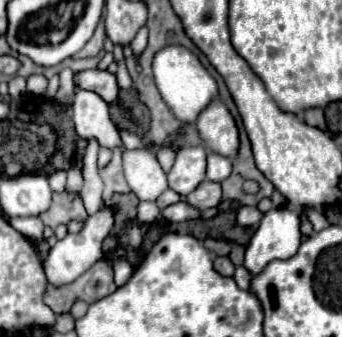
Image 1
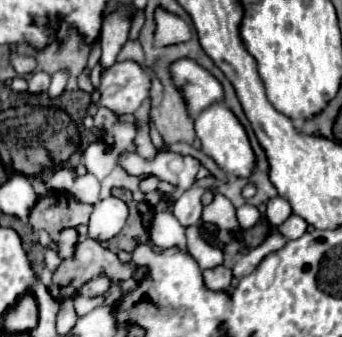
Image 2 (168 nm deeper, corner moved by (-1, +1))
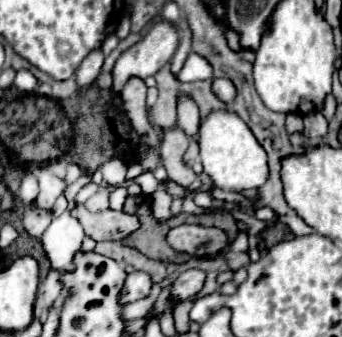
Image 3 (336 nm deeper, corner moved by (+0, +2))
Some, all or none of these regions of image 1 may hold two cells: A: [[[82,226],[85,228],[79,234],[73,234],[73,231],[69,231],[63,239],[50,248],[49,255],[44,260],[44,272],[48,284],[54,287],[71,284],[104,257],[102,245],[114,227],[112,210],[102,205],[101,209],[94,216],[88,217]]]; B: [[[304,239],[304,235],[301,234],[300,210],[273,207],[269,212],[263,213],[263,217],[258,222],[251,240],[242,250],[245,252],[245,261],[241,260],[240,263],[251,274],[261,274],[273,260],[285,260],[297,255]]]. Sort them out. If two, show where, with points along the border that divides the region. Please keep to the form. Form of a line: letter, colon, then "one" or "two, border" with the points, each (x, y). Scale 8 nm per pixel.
A: one
B: one

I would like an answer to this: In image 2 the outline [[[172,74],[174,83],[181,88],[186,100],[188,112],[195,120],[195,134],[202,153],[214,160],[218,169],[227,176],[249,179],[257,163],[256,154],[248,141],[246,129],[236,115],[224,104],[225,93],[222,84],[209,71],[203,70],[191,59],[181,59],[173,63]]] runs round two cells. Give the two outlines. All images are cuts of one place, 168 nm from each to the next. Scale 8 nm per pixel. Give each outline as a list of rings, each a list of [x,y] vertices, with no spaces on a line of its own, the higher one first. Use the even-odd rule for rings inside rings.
[[[185,58],[174,62],[172,74],[174,83],[181,88],[188,112],[193,119],[206,107],[224,102],[225,93],[222,84],[191,59]]]
[[[214,103],[201,111],[194,120],[197,141],[198,143],[202,141],[202,145],[199,144],[202,153],[211,157],[218,165],[218,169],[224,171],[227,176],[249,179],[256,167],[256,154],[248,141],[246,129],[226,104]]]

